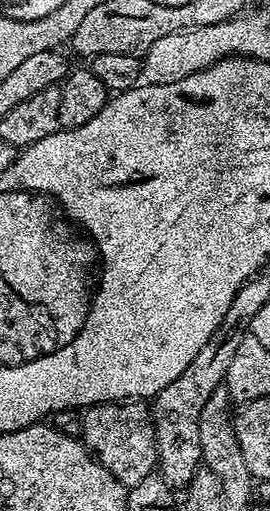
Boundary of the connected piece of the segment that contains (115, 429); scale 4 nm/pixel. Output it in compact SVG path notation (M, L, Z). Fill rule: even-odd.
M123 401L121 403L98 403L95 407L85 408L82 416L84 429L80 436L86 445L87 451L98 460L116 481L129 489L135 487L144 477L155 474L158 465L158 446L156 445L156 429L154 428L154 417L151 408L142 401Z

